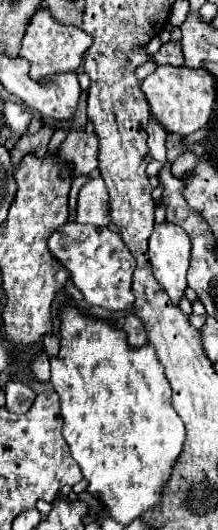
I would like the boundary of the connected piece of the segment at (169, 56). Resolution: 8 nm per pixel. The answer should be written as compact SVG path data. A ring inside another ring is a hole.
M168 41L160 47L160 51L154 55L154 61L158 65L184 65L184 55L182 55L182 47L178 41Z

